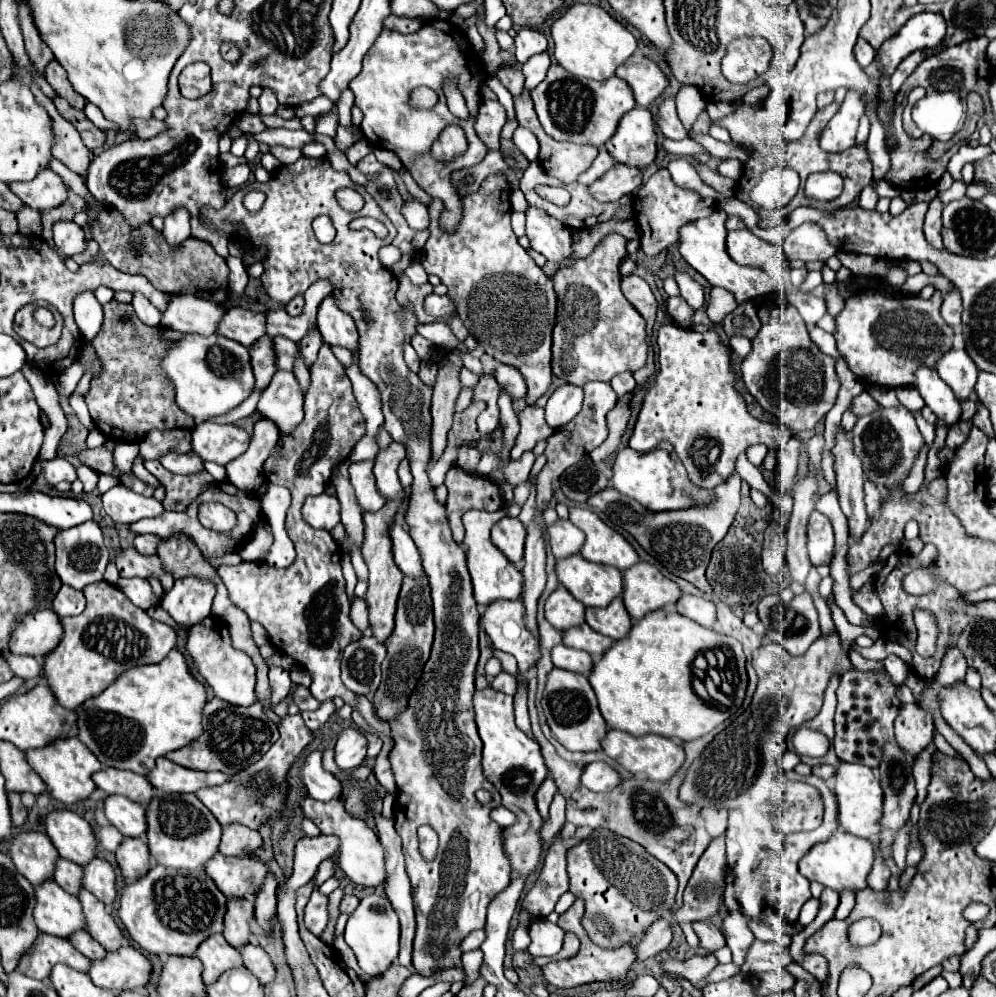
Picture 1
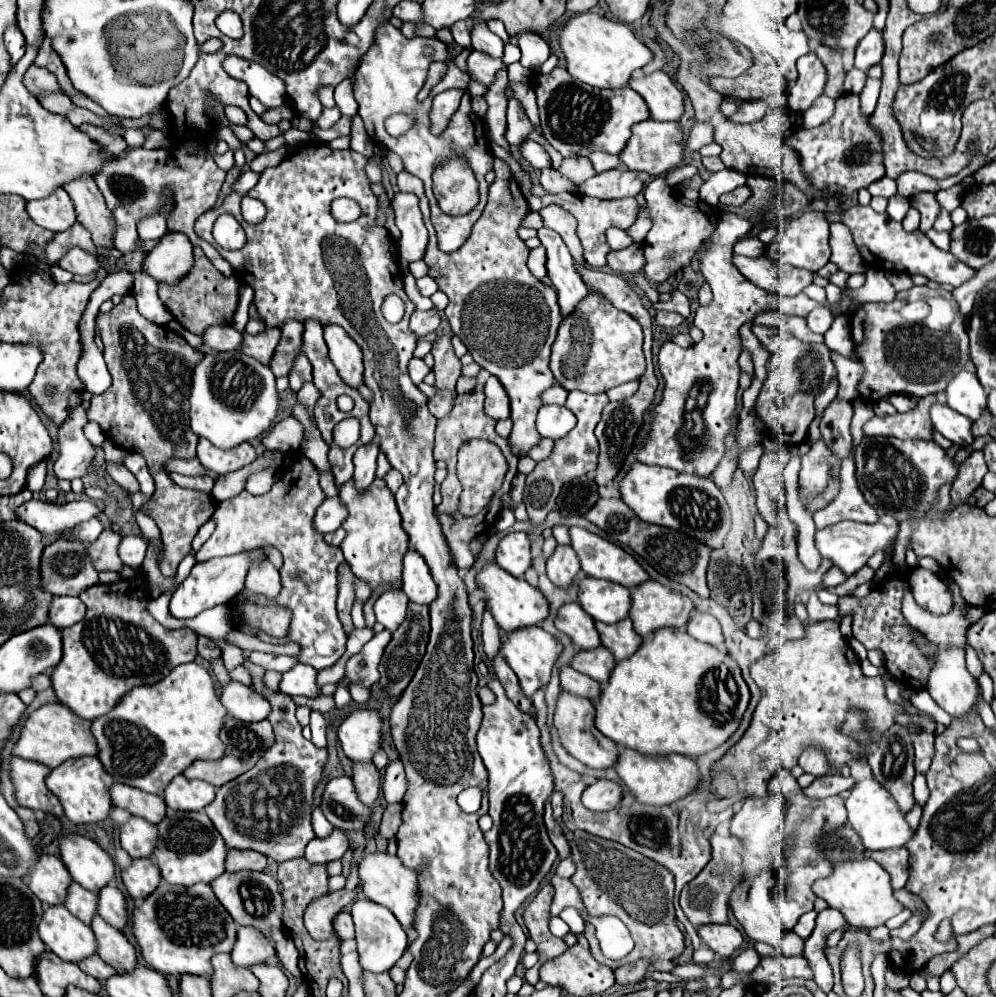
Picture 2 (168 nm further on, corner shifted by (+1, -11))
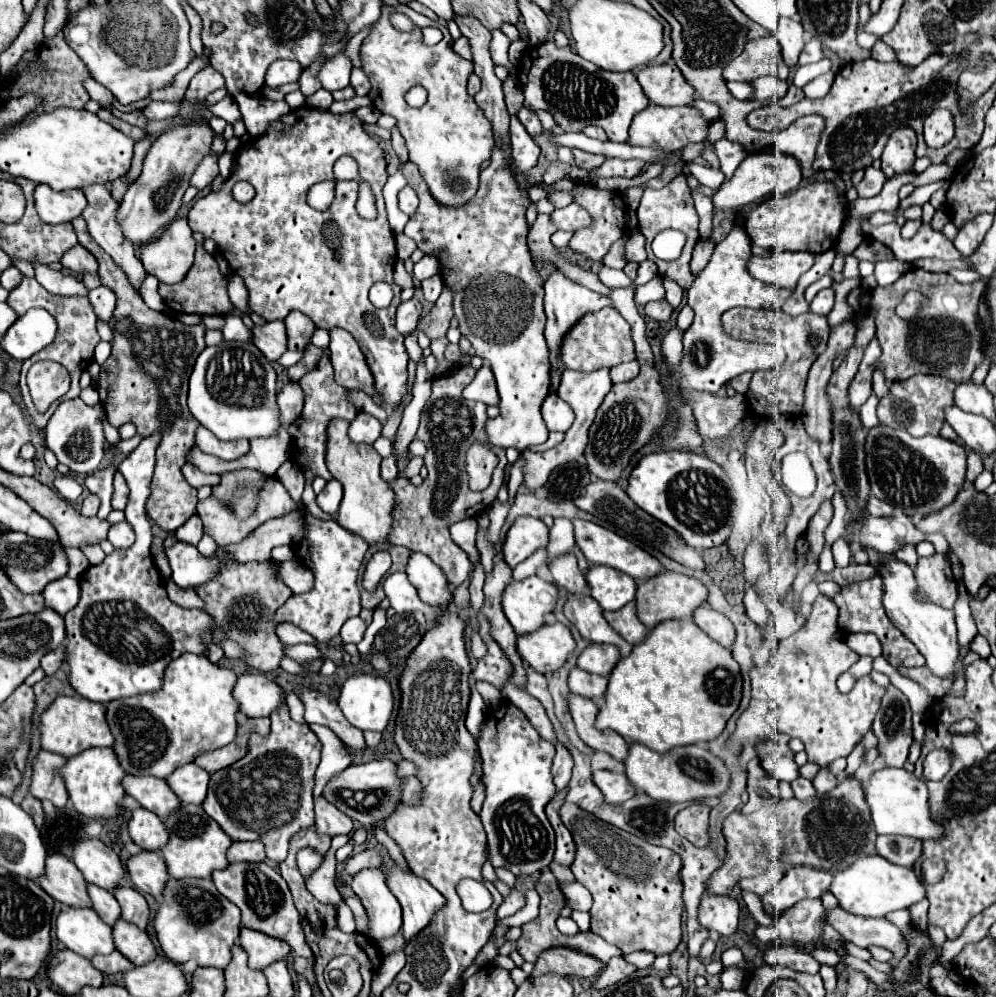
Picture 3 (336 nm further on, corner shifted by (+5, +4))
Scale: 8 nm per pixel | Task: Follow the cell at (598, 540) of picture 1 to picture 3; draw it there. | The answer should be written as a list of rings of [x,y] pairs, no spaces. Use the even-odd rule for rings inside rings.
[[[575,520],[573,526],[575,526],[577,546],[583,550],[589,564],[603,564],[603,566],[617,568],[617,570],[629,574],[635,580],[649,580],[649,578],[653,578],[653,576],[657,576],[665,570],[663,564],[657,558],[653,558],[649,552],[645,552],[643,548],[635,546],[627,538],[623,538],[623,536],[619,536],[619,534],[599,526],[599,524],[593,524],[593,522],[587,522],[587,520]]]

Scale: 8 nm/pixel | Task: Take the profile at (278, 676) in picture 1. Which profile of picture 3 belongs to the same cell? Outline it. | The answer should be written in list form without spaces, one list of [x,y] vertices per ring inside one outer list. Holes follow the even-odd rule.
[[[287,704],[271,714],[271,734],[261,738],[259,734],[251,734],[251,750],[245,758],[211,774],[209,792],[203,802],[203,810],[227,832],[233,840],[259,840],[265,844],[267,858],[273,862],[283,862],[287,858],[289,838],[301,828],[313,826],[313,784],[315,770],[319,766],[321,744],[319,738],[311,732],[307,724],[297,724],[291,720]]]

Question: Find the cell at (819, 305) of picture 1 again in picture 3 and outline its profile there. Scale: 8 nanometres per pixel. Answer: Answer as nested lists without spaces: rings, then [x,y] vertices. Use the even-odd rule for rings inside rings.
[[[833,288],[821,290],[821,292],[813,298],[813,302],[811,302],[811,312],[827,316],[827,314],[831,312],[833,304],[835,304],[835,290],[833,290]]]

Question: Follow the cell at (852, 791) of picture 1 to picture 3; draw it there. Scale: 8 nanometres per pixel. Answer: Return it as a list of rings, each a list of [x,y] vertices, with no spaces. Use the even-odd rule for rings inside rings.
[[[883,768],[873,772],[863,788],[877,834],[901,834],[919,840],[941,840],[945,836],[945,828],[931,818],[927,784],[913,772],[907,772],[905,768]]]

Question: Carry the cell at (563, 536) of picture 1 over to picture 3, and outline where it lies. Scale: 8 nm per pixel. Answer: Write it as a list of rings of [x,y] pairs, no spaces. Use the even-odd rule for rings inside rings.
[[[573,552],[555,558],[549,564],[549,570],[551,570],[553,578],[555,578],[555,584],[565,588],[571,594],[581,594],[587,588],[587,580],[585,580],[583,572],[579,570],[577,558],[575,558]]]

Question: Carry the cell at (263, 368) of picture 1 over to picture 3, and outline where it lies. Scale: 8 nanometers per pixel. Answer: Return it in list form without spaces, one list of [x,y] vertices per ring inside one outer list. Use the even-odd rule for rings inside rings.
[[[291,312],[285,318],[285,326],[287,326],[289,350],[303,350],[311,342],[311,336],[315,332],[315,324],[311,324],[311,320],[301,312]]]

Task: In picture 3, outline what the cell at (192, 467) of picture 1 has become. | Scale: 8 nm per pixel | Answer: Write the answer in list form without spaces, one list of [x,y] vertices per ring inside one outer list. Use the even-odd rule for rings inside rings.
[[[185,464],[183,466],[183,474],[185,474],[185,478],[187,478],[187,482],[193,486],[193,488],[201,488],[201,486],[217,486],[219,484],[219,476],[215,476],[215,474],[205,474],[205,472],[201,472],[199,468],[195,468],[193,464]]]

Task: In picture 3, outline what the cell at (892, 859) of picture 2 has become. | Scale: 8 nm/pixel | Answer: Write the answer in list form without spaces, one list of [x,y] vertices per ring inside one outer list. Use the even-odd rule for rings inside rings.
[[[877,836],[877,854],[883,856],[885,860],[913,868],[917,858],[921,856],[923,842],[917,838],[907,838],[907,836]]]

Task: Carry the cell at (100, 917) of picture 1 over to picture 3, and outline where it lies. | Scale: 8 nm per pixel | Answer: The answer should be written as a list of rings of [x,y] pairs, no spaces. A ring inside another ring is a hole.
[[[117,920],[117,924],[113,926],[113,940],[115,940],[117,950],[125,958],[129,958],[135,966],[143,966],[157,956],[157,950],[151,938],[147,936],[147,932],[139,930],[131,922]]]

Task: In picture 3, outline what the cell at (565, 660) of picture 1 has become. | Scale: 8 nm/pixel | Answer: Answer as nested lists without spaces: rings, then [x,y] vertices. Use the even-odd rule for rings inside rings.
[[[573,668],[569,674],[569,688],[573,694],[601,702],[605,696],[605,690],[607,690],[607,678],[595,676],[589,672],[581,672],[579,668]]]

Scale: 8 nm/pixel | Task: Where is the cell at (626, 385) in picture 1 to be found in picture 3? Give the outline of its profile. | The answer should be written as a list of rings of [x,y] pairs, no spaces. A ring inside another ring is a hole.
[[[625,362],[625,364],[617,364],[615,368],[611,368],[611,380],[617,382],[629,382],[639,374],[639,362]]]

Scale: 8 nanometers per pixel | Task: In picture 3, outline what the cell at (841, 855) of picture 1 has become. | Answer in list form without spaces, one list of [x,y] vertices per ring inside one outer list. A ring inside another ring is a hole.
[[[865,856],[855,860],[853,866],[835,874],[831,884],[833,896],[845,912],[865,918],[885,918],[885,914],[901,908],[909,908],[925,898],[925,888],[911,868],[895,866],[881,856]]]

